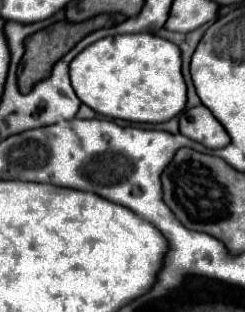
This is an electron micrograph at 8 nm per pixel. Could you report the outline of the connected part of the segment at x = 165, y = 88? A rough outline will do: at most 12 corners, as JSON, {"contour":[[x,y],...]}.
{"contour":[[153,34],[93,42],[71,84],[97,114],[167,122],[187,104],[181,52]]}

